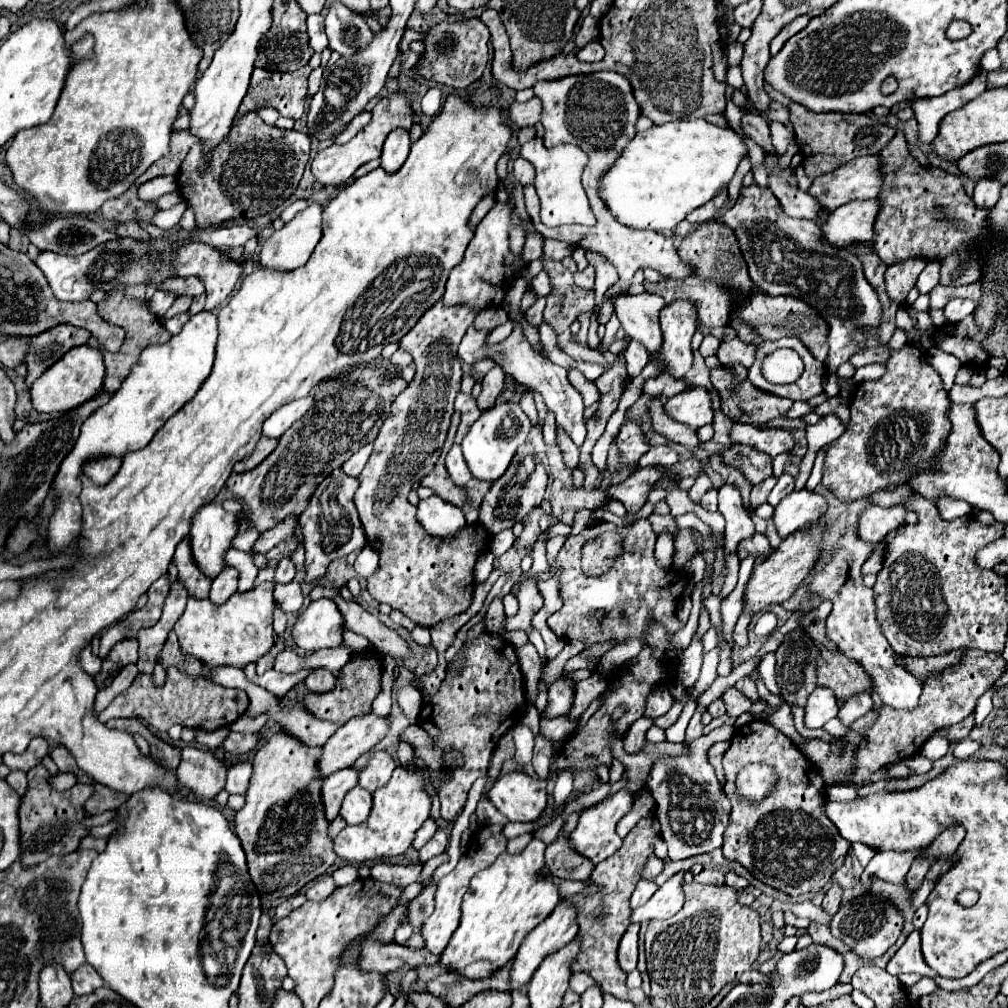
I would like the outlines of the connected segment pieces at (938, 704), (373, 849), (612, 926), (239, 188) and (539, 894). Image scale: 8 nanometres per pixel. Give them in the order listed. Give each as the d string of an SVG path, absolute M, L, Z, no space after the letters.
M970 649L962 665L954 665L954 669L942 673L942 677L930 677L930 681L922 683L922 695L920 695L920 705L912 713L902 713L892 707L882 707L878 709L880 717L874 723L872 729L862 733L864 739L868 739L866 749L854 751L854 769L852 769L852 780L843 784L844 786L856 786L863 781L870 779L870 775L890 763L902 761L904 757L912 757L918 753L922 747L922 741L930 739L934 729L954 725L968 715L974 713L976 701L980 695L984 695L990 687L992 681L1000 679L1006 671L1006 659L1002 653L988 653L988 651L978 651Z
M416 763L400 765L394 769L388 785L374 793L374 807L370 817L362 825L344 827L334 841L334 851L346 863L366 863L380 857L396 857L412 845L416 831L430 817L430 807L432 797L426 791L424 769Z
M644 817L636 823L636 827L624 837L624 845L614 853L614 857L608 857L606 861L598 863L592 871L592 881L596 885L602 885L600 891L590 893L576 893L570 897L572 903L578 905L578 925L582 935L582 949L580 957L574 963L574 971L588 973L604 993L610 993L614 997L626 997L634 1001L636 1005L644 1003L648 997L644 991L628 991L626 989L626 973L620 969L616 951L622 935L630 927L630 895L636 887L636 883L642 879L642 869L650 855L654 855L654 839L660 837L660 823L656 817Z
M252 111L238 119L228 137L212 149L212 163L204 159L202 143L188 151L176 177L178 191L192 205L198 229L216 227L238 217L252 219L276 209L296 191L308 155L310 137L306 133L270 127Z
M532 839L528 847L508 859L498 859L472 879L462 903L462 919L448 947L440 955L440 963L464 977L488 977L492 971L508 963L522 939L544 919L560 901L560 889L546 869L546 845Z

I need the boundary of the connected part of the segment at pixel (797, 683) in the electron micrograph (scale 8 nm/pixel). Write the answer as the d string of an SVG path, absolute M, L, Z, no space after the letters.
M798 627L790 635L784 637L780 647L776 649L776 683L780 687L780 695L786 699L790 705L800 705L806 707L808 695L816 689L816 663L820 659L820 645L806 633L806 629Z

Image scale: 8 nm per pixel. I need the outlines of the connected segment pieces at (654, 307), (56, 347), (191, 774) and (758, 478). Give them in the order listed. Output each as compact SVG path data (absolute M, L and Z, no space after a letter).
M640 293L640 295L614 295L612 299L614 311L626 335L642 343L650 357L658 357L662 347L662 331L658 325L658 313L664 305L662 297L654 293Z
M68 323L54 325L52 329L46 329L38 337L34 337L30 353L26 357L28 375L26 383L28 387L44 373L50 365L54 365L66 351L70 351L76 345L84 345L90 339L90 331L84 327L74 327Z
M182 747L178 781L202 801L212 801L224 789L230 767L230 761L216 759L214 753L208 749Z
M734 443L720 449L716 455L722 459L722 463L742 471L752 485L758 485L772 475L772 457L766 457L766 453L758 453L748 445Z

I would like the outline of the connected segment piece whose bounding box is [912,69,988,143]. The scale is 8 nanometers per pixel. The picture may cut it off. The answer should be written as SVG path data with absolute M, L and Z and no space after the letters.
M982 69L980 73L976 73L966 85L952 89L950 93L944 93L940 97L924 97L924 99L916 99L912 103L912 109L916 113L916 119L920 123L920 141L922 143L930 143L936 135L938 135L938 125L940 121L954 109L966 105L968 101L976 99L980 93L984 93L986 87L986 79L988 79L988 71Z

